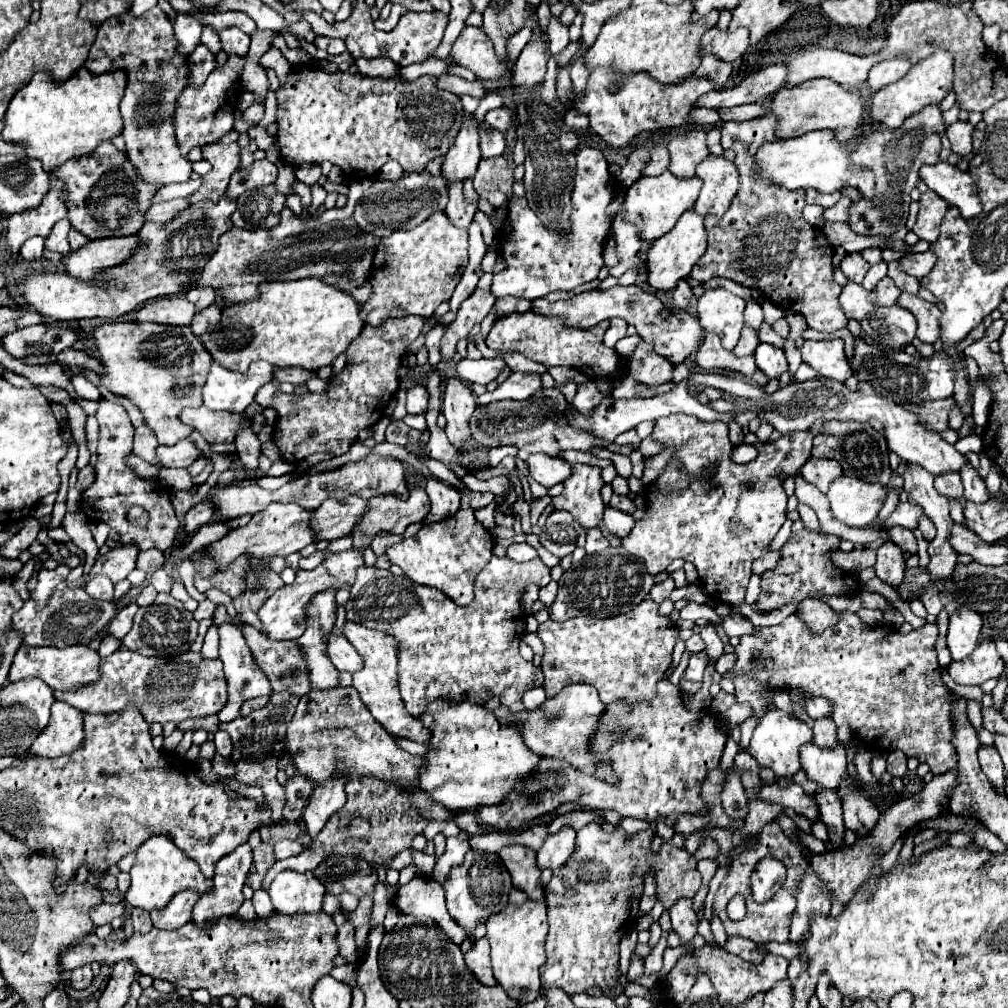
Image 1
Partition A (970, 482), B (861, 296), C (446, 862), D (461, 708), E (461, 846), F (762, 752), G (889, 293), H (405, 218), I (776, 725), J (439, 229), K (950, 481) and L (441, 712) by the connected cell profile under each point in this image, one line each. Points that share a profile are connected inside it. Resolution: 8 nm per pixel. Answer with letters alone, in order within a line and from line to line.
A
B
C E
D L
F I
G
H
J
K

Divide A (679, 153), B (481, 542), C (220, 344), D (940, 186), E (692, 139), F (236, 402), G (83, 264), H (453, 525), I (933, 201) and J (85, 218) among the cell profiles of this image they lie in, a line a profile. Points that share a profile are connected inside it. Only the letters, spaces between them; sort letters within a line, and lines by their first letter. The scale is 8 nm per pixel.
A E
B H
C
D
F
G
I
J

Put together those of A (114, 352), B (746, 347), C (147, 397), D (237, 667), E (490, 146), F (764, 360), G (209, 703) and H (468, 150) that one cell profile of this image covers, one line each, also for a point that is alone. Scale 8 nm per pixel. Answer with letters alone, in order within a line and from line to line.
A C
B
D
E
F
G
H

